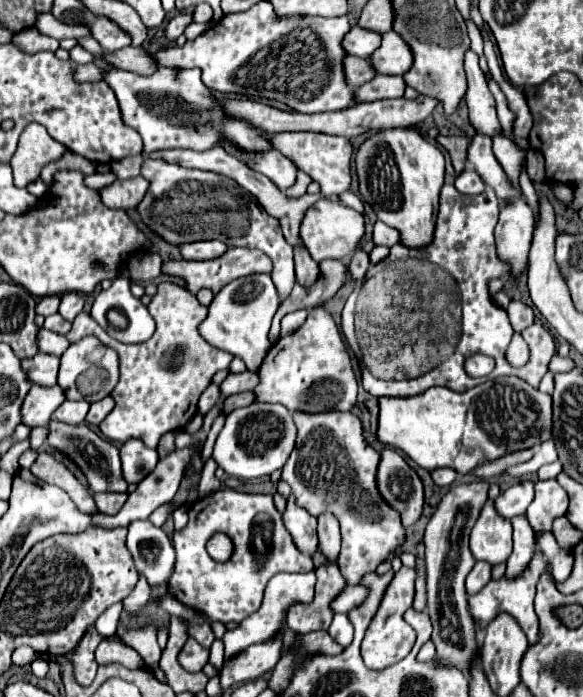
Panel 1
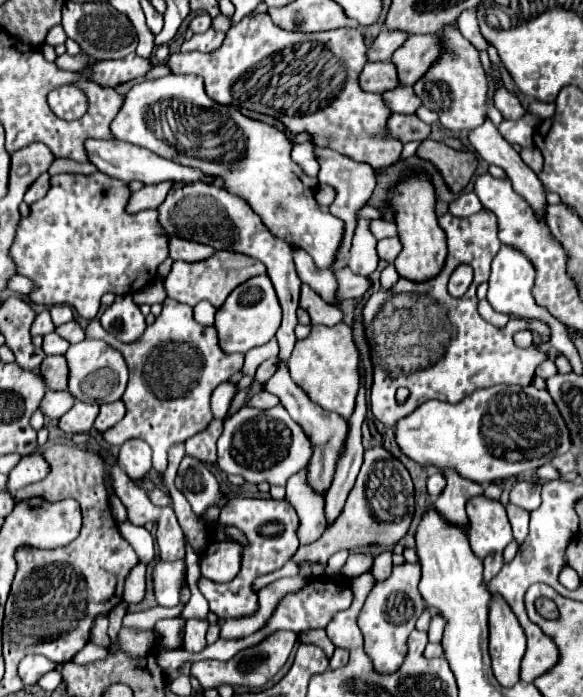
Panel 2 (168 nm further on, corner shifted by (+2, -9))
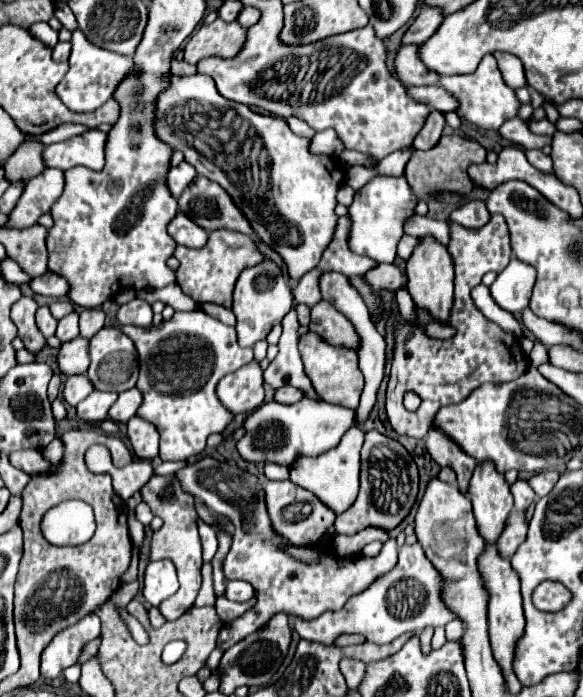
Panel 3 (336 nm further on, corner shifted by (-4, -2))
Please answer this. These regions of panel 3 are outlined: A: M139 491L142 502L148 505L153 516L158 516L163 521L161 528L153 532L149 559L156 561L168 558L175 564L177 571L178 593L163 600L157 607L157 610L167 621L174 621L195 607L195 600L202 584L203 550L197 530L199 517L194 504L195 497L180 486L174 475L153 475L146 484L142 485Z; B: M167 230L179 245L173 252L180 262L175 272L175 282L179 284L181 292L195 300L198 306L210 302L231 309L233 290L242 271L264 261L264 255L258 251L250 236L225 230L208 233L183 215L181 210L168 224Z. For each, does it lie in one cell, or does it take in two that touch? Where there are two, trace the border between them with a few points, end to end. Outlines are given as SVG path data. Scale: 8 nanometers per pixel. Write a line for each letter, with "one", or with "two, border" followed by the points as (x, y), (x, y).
A: one
B: two, border (209, 233), (207, 235), (207, 242), (202, 247), (195, 249), (183, 245), (179, 246)

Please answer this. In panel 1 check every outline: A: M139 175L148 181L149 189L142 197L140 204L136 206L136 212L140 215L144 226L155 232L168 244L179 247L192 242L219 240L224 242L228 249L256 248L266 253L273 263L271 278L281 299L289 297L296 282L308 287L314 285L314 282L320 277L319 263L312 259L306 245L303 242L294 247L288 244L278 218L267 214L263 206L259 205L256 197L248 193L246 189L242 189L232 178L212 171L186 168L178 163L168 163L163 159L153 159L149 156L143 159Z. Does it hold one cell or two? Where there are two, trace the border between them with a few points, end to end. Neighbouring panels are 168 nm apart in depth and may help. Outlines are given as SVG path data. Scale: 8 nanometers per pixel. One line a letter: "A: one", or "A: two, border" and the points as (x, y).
A: two, border (293, 247), (292, 260), (294, 275), (297, 281)

